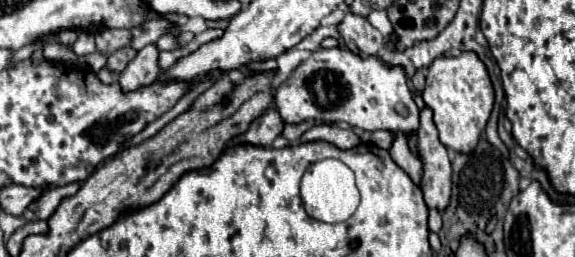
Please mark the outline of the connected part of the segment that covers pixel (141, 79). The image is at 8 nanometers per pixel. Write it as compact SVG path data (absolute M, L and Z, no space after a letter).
M153 42L137 52L137 56L119 74L119 82L123 90L137 90L145 84L151 84L159 76L159 70L159 50Z

